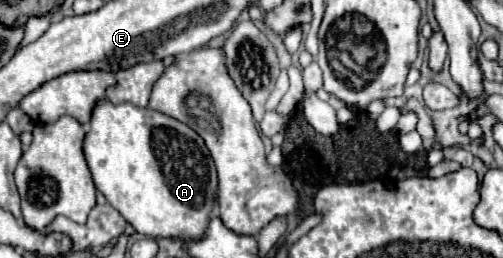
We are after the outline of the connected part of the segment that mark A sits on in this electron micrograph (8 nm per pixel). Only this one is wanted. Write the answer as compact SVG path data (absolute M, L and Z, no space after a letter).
M102 100L94 108L92 122L84 138L84 154L96 188L138 234L180 242L198 242L206 236L208 224L218 212L218 174L204 140L190 126L152 108Z

